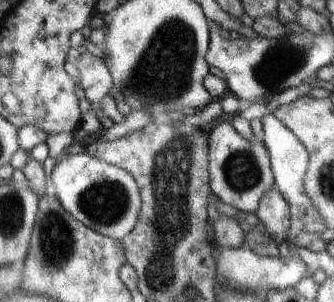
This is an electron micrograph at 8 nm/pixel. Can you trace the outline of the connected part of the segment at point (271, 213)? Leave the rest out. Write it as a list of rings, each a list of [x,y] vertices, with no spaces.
[[[274,184],[262,197],[255,214],[260,220],[263,232],[269,235],[288,237],[291,227],[289,210],[289,204]]]

